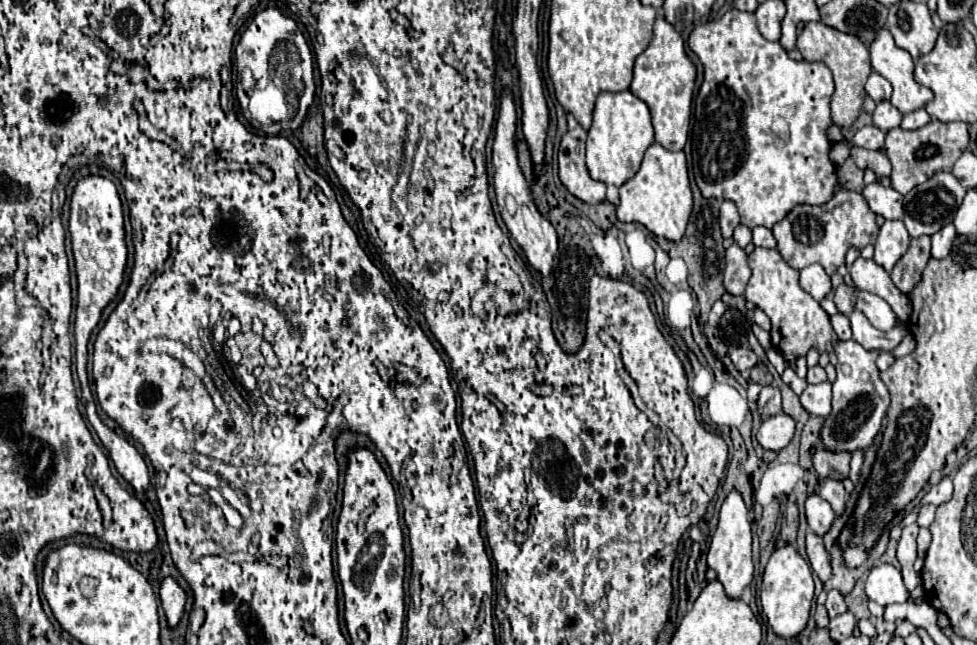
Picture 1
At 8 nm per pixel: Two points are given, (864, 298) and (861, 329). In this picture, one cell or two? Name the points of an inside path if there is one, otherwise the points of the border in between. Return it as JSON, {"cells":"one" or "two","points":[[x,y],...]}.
{"cells":"two","points":[[855,308],[861,311],[868,318],[868,321],[880,331],[888,332],[897,327]]}

